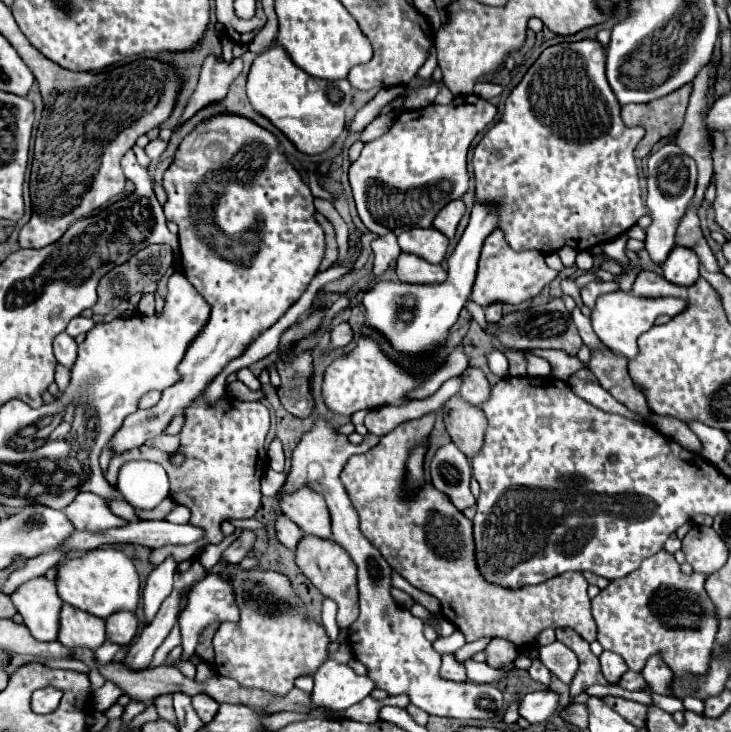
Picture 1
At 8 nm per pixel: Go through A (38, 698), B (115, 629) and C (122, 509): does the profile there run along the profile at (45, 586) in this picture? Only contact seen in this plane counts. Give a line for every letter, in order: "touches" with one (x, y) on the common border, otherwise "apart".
A: apart
B: apart
C: apart

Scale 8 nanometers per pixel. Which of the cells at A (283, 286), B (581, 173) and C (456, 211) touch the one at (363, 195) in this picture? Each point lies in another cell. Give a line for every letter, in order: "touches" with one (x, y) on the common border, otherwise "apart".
A: apart
B: touches (491, 124)
C: touches (443, 207)

